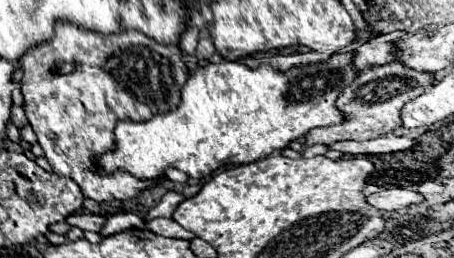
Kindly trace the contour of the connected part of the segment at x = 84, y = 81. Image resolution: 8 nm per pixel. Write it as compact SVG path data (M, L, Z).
M61 22L59 26L55 26L55 38L51 42L43 42L35 50L29 50L19 62L23 66L21 92L25 96L27 118L55 174L75 180L85 198L91 198L95 202L131 200L165 180L165 176L159 176L157 180L137 178L123 170L97 174L97 158L105 152L115 150L113 130L119 120L141 122L153 118L155 114L165 114L179 104L181 88L189 78L189 70L181 60L179 48L159 46L145 34L123 32L103 36L91 34L89 30L75 30L75 26Z

